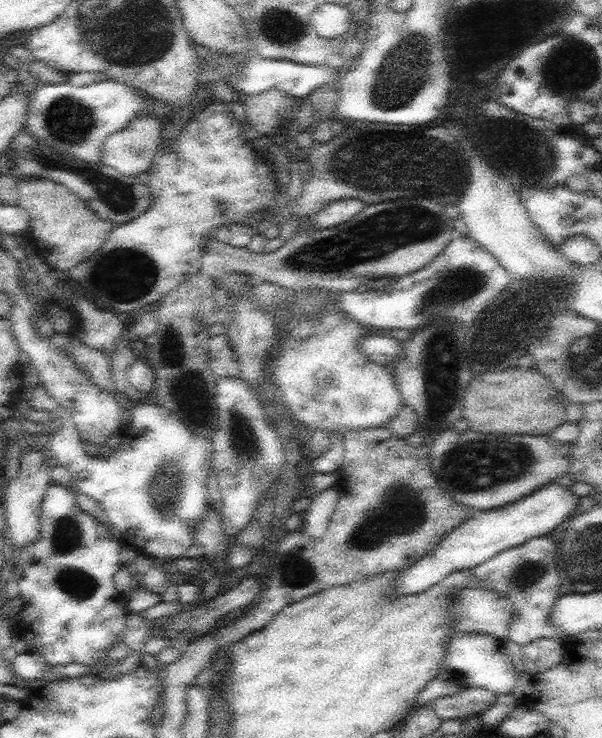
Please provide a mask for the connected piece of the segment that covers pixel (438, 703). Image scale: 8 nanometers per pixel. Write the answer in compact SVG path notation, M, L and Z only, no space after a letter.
M466 688L459 693L436 698L431 703L442 722L452 718L460 718L462 722L467 722L469 717L481 717L482 714L486 714L497 698L498 696L490 690Z

